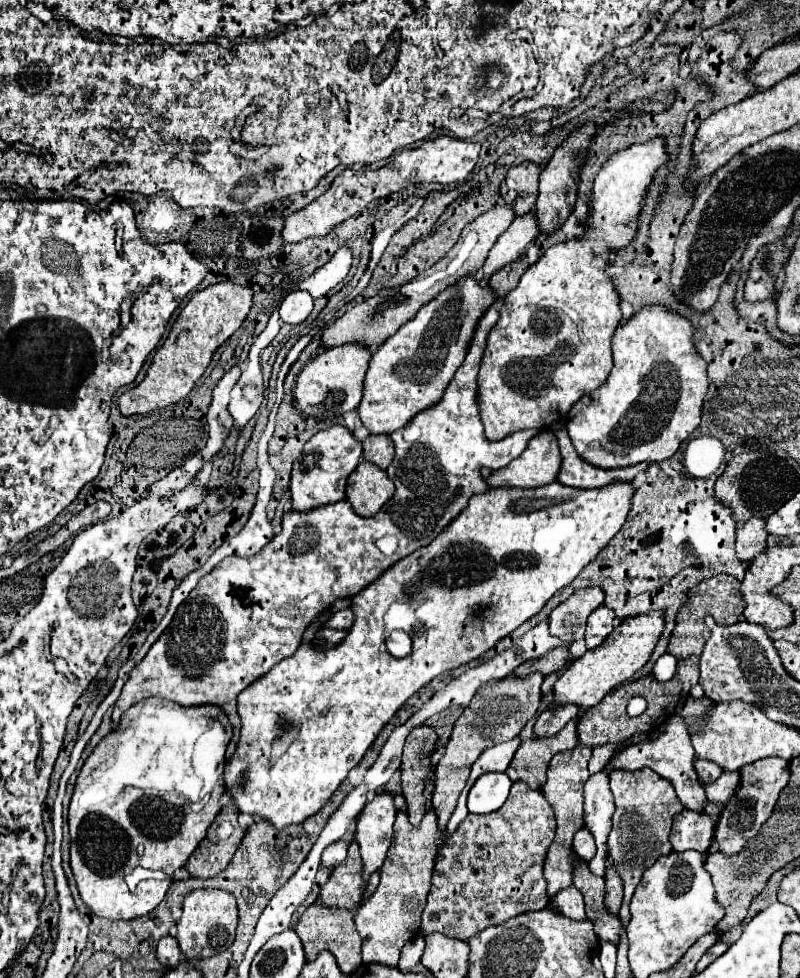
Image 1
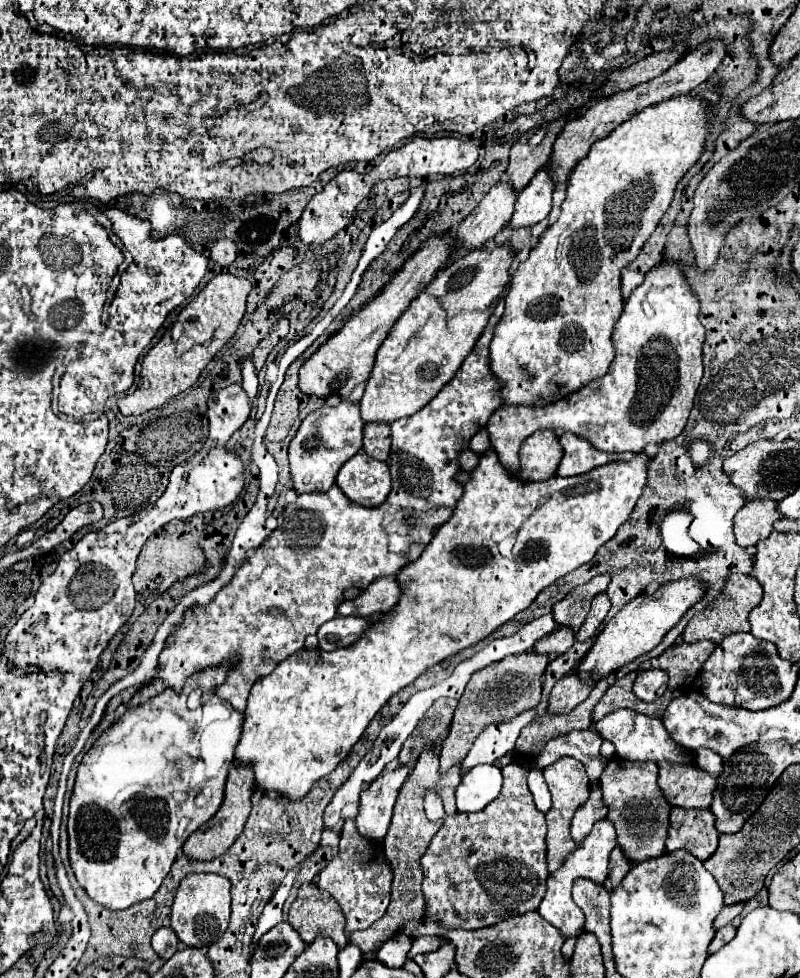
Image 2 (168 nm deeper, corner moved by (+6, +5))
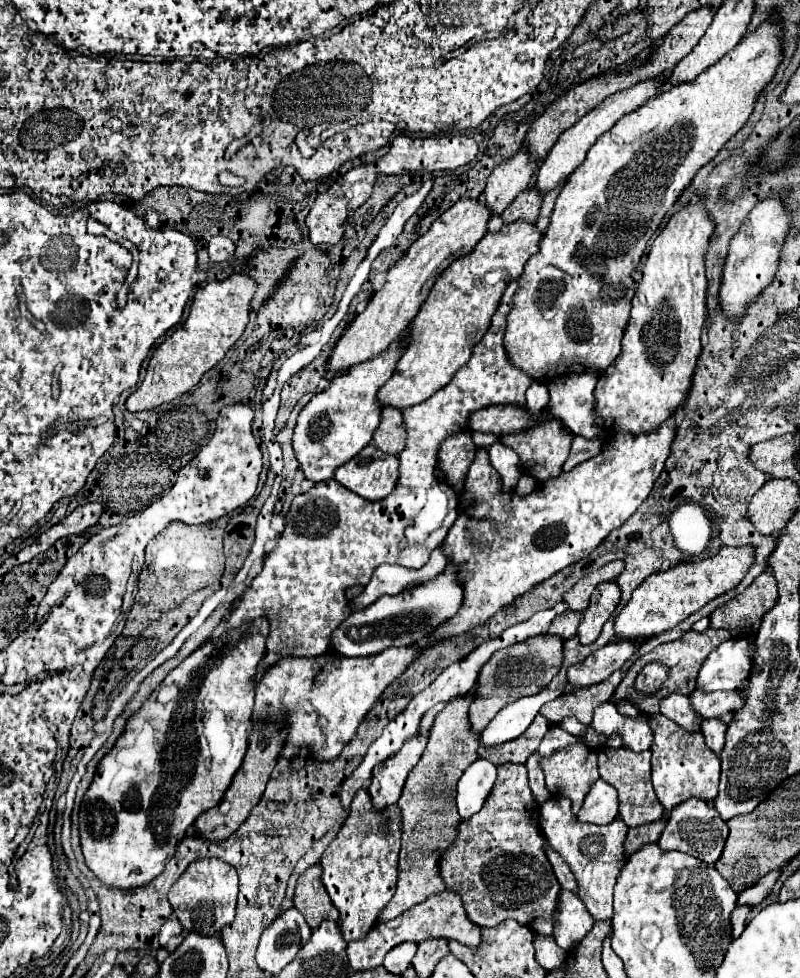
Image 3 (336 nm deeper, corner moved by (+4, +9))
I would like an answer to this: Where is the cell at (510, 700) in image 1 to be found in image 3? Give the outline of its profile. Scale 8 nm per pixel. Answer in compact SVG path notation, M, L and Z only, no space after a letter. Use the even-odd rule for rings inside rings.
M537 635L533 639L527 639L525 643L493 653L489 663L485 663L485 667L481 669L481 675L477 677L477 687L473 691L473 701L469 707L471 731L481 733L505 705L545 689L553 675L559 671L561 663L563 663L563 639L555 635Z

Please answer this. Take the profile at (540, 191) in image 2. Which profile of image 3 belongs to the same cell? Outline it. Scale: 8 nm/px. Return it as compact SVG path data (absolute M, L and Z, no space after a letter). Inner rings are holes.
M663 77L649 79L649 81L641 81L641 83L637 83L637 85L631 87L631 89L625 89L625 91L619 91L619 93L611 95L611 97L605 99L599 107L595 107L591 113L587 113L579 123L575 123L571 129L567 129L565 133L561 133L561 137L557 139L557 143L555 143L555 145L551 147L551 151L547 153L545 161L537 167L533 187L535 187L541 195L547 195L547 193L549 193L551 189L555 189L561 181L565 181L567 175L573 173L573 169L585 159L589 147L597 141L597 137L601 137L605 131L609 131L625 113L631 113L633 109L637 109L639 105L643 105L643 101L655 97L657 87L661 87L661 79L663 79Z

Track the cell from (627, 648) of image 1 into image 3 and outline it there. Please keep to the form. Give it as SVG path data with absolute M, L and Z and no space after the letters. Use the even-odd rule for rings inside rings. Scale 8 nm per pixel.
M721 547L721 551L715 557L693 563L681 563L667 571L651 575L633 591L629 603L615 617L615 637L645 641L673 629L717 595L737 587L751 563L753 563L751 547Z

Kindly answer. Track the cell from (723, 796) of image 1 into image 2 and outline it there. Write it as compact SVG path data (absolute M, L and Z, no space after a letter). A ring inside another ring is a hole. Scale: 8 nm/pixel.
M615 709L603 719L595 721L593 727L601 739L611 741L615 745L615 753L621 759L629 759L629 761L663 761L663 759L685 761L687 759L687 751L671 739L661 719L653 719L631 709Z

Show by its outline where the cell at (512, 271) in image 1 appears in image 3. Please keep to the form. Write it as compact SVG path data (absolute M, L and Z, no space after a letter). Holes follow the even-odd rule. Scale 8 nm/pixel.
M529 187L525 193L521 193L521 195L517 197L515 203L511 203L511 205L503 211L501 219L503 219L503 223L513 223L513 221L535 223L535 219L537 219L537 215L539 215L539 209L541 209L541 203L543 203L541 195L537 195L537 193L533 191L533 187Z

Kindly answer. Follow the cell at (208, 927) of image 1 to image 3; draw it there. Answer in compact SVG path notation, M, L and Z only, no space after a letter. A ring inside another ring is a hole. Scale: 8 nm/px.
M221 859L193 861L169 891L169 903L173 907L173 913L181 921L183 929L205 937L217 937L219 931L233 921L235 901L237 901L237 871Z

